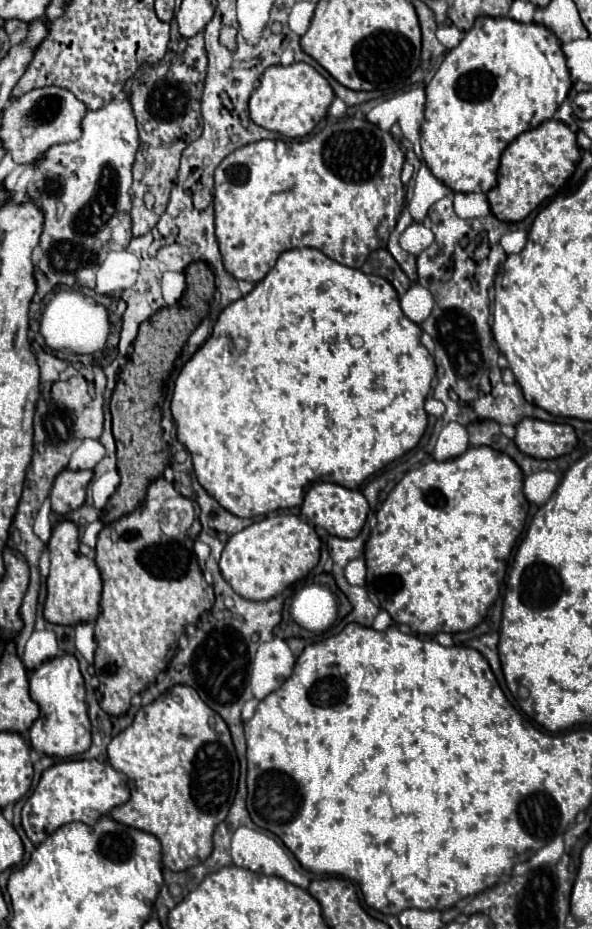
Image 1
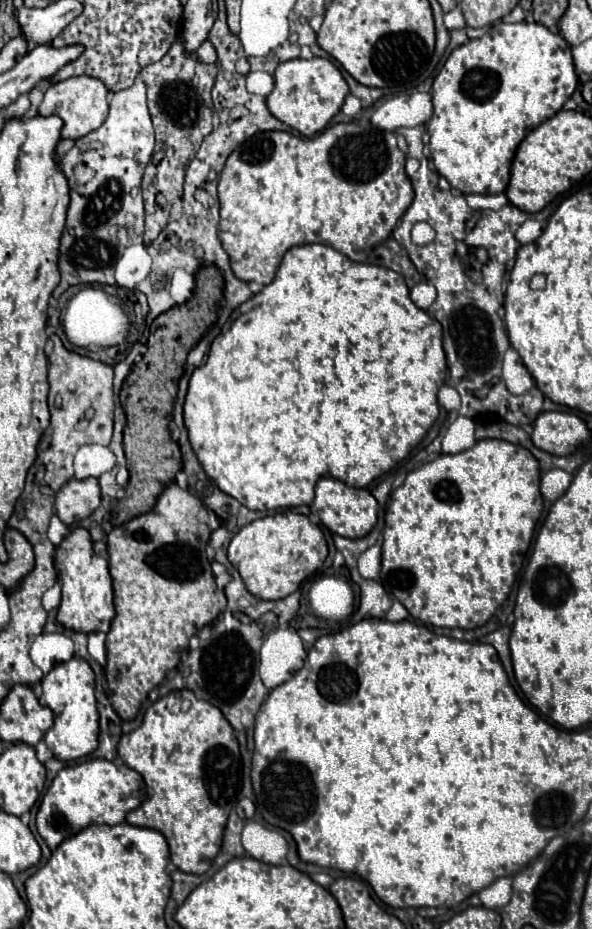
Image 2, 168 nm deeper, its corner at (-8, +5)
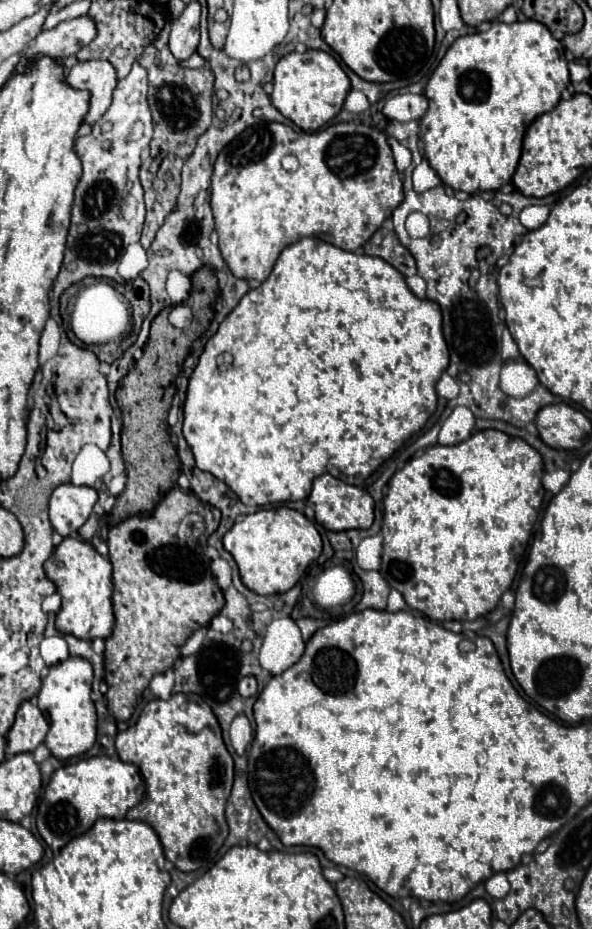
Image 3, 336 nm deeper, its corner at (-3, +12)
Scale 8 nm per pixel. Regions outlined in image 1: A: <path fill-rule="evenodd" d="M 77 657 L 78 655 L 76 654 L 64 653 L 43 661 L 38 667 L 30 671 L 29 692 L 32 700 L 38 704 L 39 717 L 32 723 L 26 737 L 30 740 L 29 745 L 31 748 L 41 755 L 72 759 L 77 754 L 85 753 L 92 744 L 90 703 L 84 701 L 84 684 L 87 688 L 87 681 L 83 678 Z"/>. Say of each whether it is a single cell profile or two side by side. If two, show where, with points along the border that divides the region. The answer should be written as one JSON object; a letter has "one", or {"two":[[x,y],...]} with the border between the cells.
{"A":"one"}

